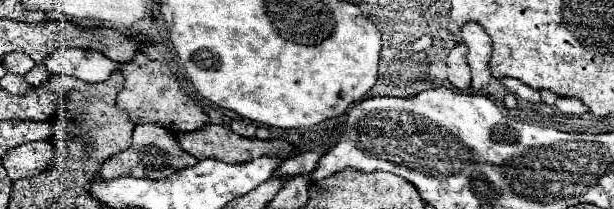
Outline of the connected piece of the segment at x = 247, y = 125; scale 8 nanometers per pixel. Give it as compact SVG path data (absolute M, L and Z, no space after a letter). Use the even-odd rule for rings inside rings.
M235 118L235 120L231 122L231 130L233 130L235 134L239 134L239 136L253 138L253 136L255 136L255 132L257 132L257 126L255 126L253 122L245 120L245 118Z

